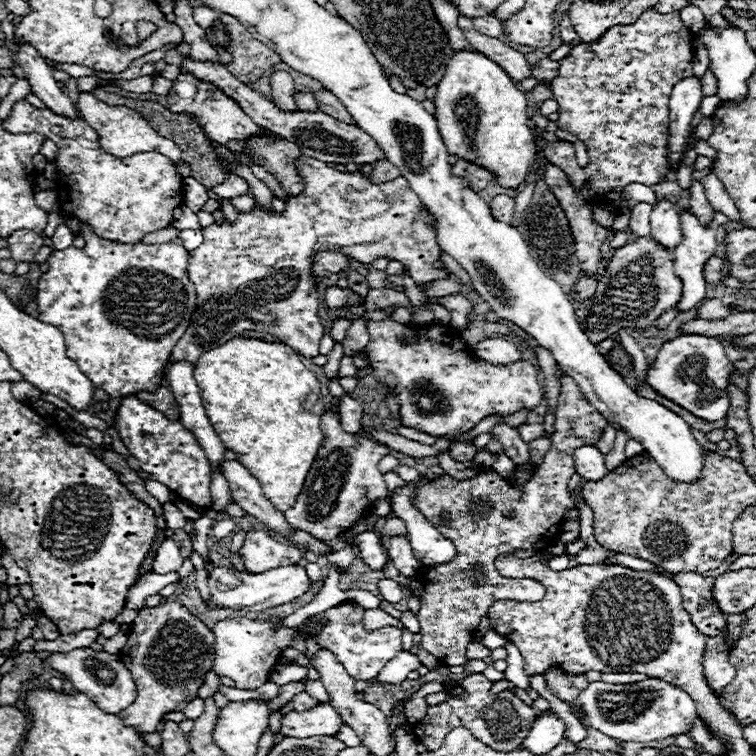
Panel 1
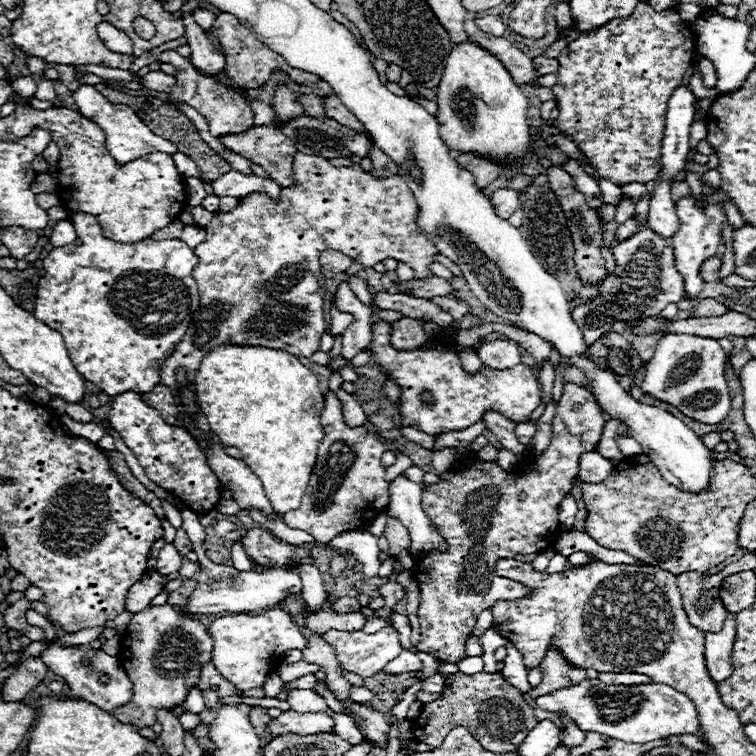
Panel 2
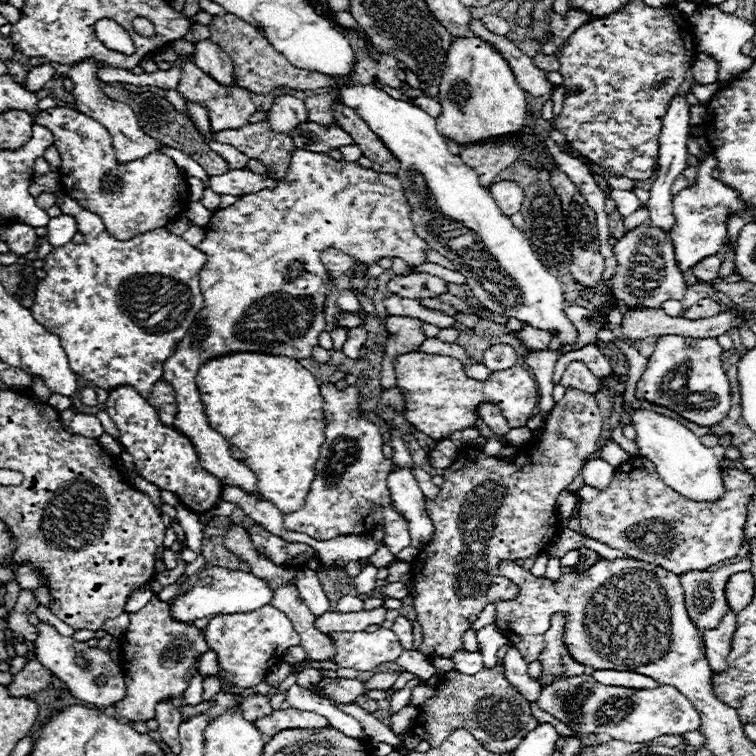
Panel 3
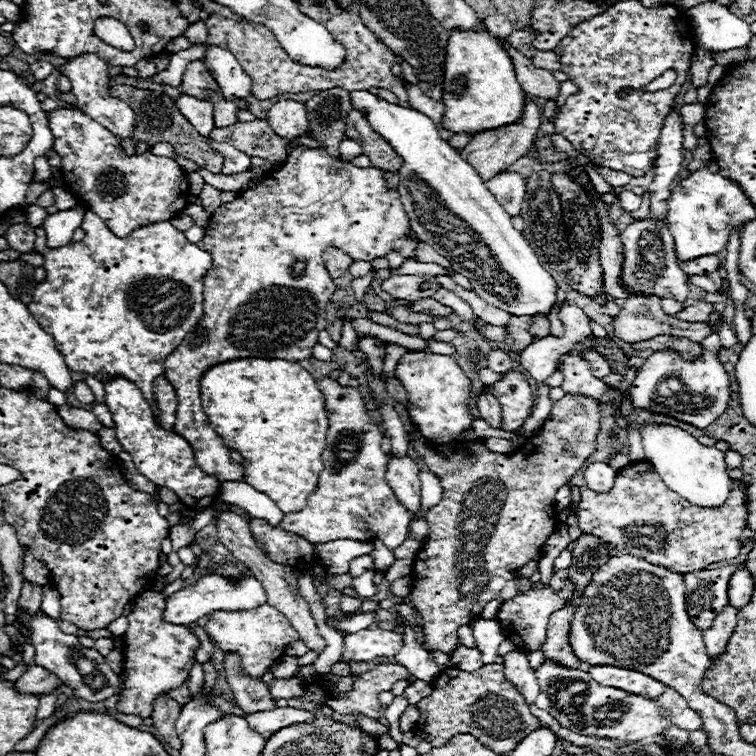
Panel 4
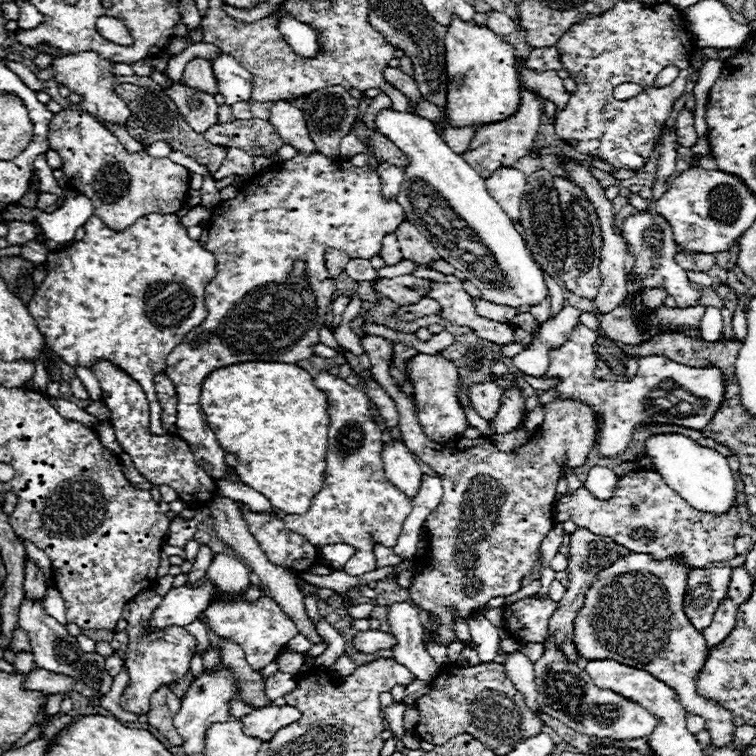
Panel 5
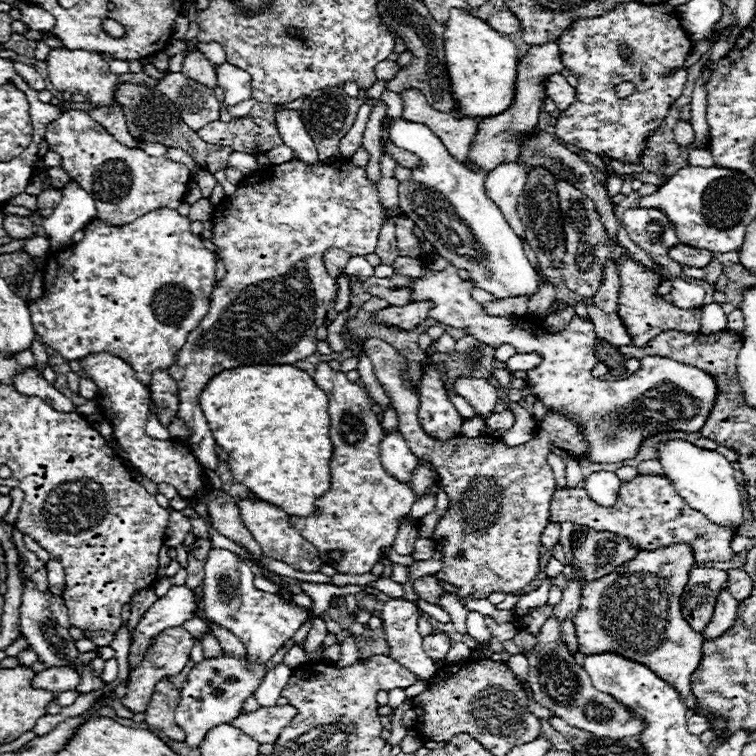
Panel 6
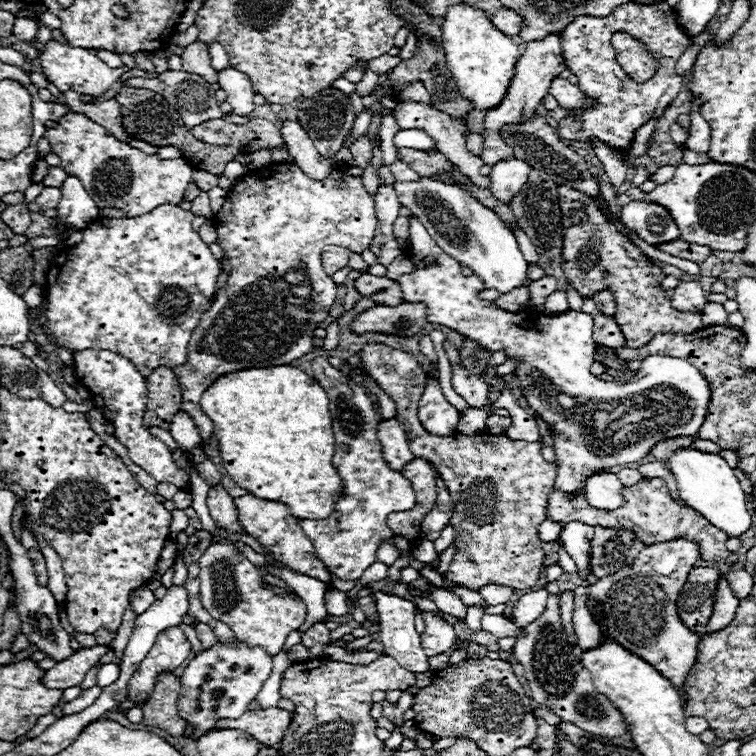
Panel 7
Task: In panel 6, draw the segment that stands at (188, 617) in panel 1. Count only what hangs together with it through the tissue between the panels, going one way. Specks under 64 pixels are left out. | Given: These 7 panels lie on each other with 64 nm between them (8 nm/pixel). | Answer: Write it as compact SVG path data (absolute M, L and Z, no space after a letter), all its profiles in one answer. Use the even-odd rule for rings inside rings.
M140 590L132 596L130 600L130 620L128 620L128 630L130 634L134 634L136 624L142 620L142 616L148 612L148 608L158 600L158 596L154 594L154 590ZM168 628L160 634L156 634L152 638L152 644L144 656L144 660L130 670L130 678L128 678L128 684L126 684L126 696L124 700L120 700L128 710L132 712L146 712L148 708L148 702L150 702L150 696L154 692L154 686L164 680L164 678L170 678L170 676L176 676L182 672L182 668L188 664L190 660L190 650L194 646L194 638L190 632L186 632L184 628Z

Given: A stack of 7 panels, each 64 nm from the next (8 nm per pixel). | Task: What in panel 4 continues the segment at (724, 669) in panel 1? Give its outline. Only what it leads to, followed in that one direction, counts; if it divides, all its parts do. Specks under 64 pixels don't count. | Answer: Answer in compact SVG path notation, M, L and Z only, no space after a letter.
M728 606L720 612L720 616L716 616L712 628L702 630L702 636L706 642L706 652L708 652L710 660L716 660L718 656L724 654L734 628L736 628L736 608Z

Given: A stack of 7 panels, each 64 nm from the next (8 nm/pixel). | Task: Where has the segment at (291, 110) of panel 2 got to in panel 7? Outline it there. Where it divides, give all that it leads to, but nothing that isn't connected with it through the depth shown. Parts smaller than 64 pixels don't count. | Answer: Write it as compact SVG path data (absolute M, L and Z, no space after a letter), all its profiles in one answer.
M284 120L282 136L286 142L288 154L292 156L290 160L294 164L300 164L300 168L304 168L304 172L308 172L308 176L324 178L324 176L328 176L328 172L332 172L332 168L336 168L334 160L326 160L316 152L312 140L308 138L308 134L304 132L304 128L298 120Z

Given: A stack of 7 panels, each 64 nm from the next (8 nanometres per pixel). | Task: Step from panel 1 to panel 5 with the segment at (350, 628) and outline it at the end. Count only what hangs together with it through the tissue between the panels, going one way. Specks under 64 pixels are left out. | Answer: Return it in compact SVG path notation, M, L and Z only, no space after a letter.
M366 630L352 638L352 646L362 654L374 654L376 650L392 650L396 646L396 638L390 632Z

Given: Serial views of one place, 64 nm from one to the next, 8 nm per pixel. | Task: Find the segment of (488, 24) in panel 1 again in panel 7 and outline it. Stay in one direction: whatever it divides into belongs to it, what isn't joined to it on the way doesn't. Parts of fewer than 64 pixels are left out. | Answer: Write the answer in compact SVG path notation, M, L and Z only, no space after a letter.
M508 8L498 10L490 20L492 20L492 24L496 24L496 28L500 28L500 32L504 32L508 36L516 36L522 28L522 18Z

